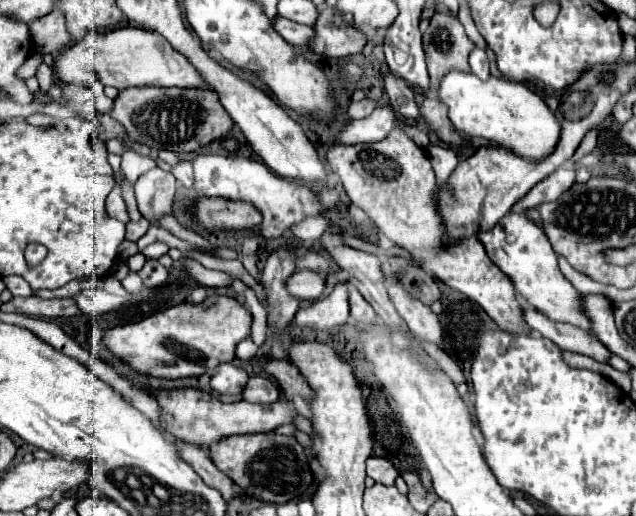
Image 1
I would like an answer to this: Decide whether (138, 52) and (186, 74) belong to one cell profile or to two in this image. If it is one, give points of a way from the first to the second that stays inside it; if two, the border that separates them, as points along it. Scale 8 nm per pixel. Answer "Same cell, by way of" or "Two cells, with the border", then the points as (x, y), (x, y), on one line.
Same cell, by way of (173, 78)

